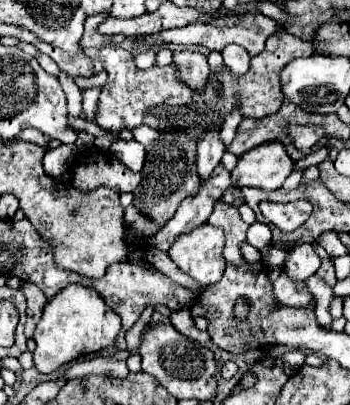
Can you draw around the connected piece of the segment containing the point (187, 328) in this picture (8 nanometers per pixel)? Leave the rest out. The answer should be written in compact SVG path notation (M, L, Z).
M189 309L173 311L173 313L171 313L171 323L173 323L173 327L177 327L179 333L187 335L189 339L195 339L195 341L209 341L209 335L207 335L205 331L199 331L199 329L195 327Z

